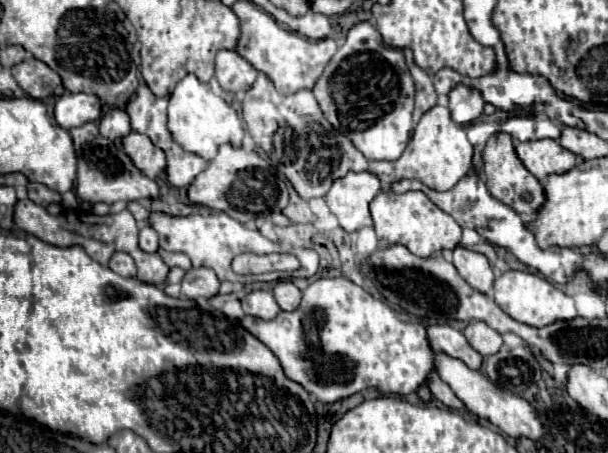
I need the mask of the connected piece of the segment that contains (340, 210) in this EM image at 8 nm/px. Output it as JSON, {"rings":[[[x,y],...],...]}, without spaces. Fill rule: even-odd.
{"rings":[[[369,171],[347,173],[333,181],[333,187],[325,195],[325,201],[331,213],[339,219],[339,225],[345,231],[357,231],[361,227],[371,225],[369,203],[379,193],[381,183],[377,175]]]}

